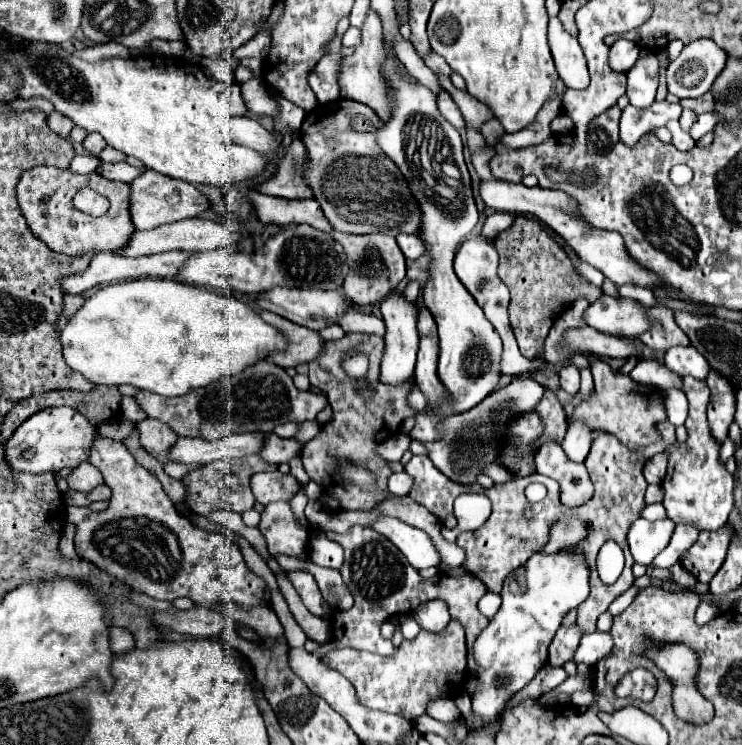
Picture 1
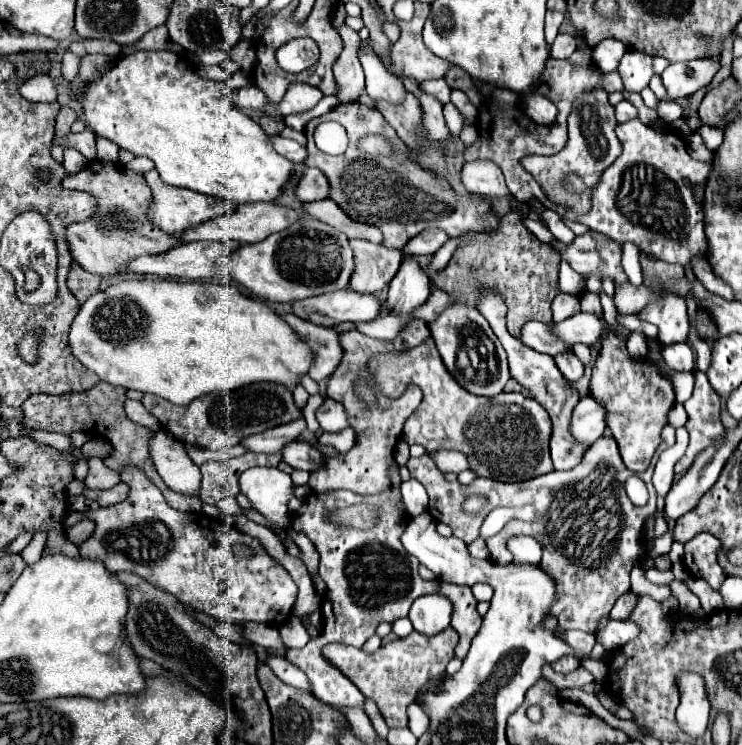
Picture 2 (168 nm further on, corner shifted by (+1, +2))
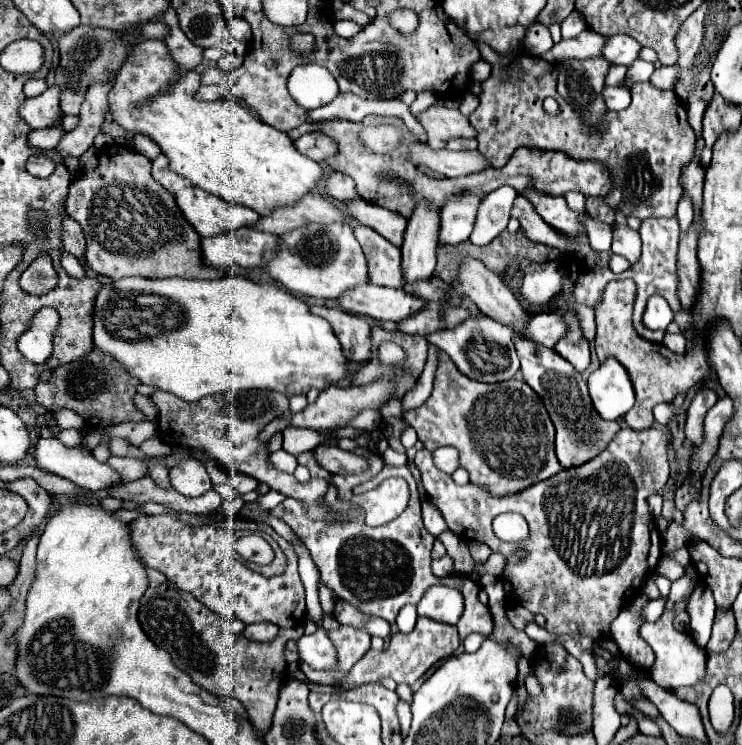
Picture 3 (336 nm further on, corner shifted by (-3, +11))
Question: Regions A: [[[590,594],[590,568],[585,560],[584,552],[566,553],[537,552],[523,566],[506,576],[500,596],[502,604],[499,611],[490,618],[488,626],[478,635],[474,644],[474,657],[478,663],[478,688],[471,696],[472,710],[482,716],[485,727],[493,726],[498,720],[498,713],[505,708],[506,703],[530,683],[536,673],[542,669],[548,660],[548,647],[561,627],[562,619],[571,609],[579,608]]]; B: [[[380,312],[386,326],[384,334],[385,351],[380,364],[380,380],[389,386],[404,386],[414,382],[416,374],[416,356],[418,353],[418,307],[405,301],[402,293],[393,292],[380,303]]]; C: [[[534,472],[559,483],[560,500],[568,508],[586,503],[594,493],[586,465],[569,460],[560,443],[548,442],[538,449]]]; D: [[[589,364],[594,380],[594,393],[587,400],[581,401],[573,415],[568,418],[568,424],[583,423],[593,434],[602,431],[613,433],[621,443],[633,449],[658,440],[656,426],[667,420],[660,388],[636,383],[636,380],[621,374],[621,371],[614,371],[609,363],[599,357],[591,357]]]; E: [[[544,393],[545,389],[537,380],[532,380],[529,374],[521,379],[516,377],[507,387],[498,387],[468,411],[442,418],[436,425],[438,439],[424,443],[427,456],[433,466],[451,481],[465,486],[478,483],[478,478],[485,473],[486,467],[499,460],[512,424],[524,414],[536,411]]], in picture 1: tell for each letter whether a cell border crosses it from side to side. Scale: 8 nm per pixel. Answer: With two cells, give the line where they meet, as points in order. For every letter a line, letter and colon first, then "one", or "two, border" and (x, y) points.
A: one
B: one
C: one
D: one
E: one

